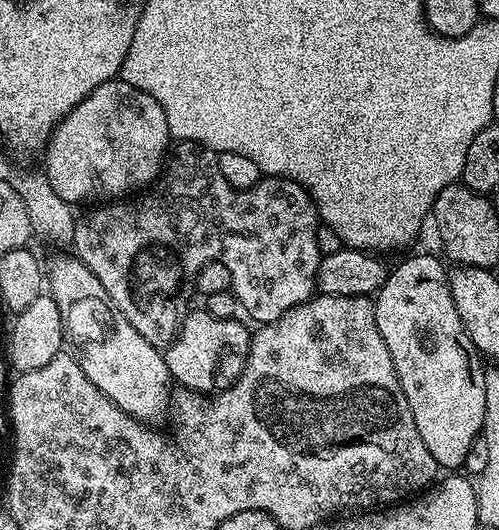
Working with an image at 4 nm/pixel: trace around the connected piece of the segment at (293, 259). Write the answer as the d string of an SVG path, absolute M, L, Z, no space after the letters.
M194 141L180 142L172 150L161 176L157 178L152 187L132 199L117 199L112 203L101 203L90 209L93 209L90 213L85 213L82 217L80 214L76 218L71 242L72 252L89 268L91 275L95 275L95 279L99 279L99 283L103 283L103 291L107 291L107 295L111 295L115 307L119 307L119 311L123 311L127 323L131 323L131 327L135 327L135 331L139 331L139 335L143 335L143 339L147 339L147 343L152 345L165 347L176 338L185 317L191 312L189 300L195 297L197 272L212 261L223 263L223 267L227 267L227 271L231 271L232 292L235 294L240 308L242 310L249 309L250 318L248 317L248 320L250 322L252 322L251 320L257 321L256 323L261 325L270 325L287 311L294 309L296 305L302 305L303 302L314 296L317 289L317 268L323 254L319 251L319 243L317 242L317 230L319 228L317 202L309 194L308 189L286 177L271 177L268 175L262 176L260 183L250 189L231 187L231 183L227 183L227 179L223 179L223 174L219 172L217 154L208 149L206 145L196 145Z

